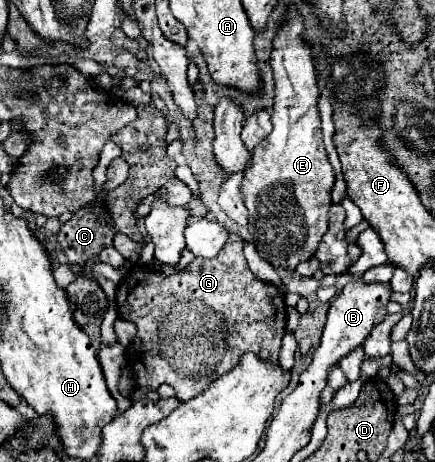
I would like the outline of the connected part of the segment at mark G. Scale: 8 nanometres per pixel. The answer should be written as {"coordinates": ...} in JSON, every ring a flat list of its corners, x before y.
{"coordinates":[[230,233,228,243,214,259,196,257,188,267,174,275,164,275,158,271,146,271,144,267,128,275,116,293,118,315,122,319,134,321,138,327,136,339,130,343,126,359,136,377,136,391,132,401,146,397,150,389,168,383,174,387,178,399,188,401,208,387,208,383,226,371,230,371,246,351,254,351,262,359,278,361,280,341,286,331,286,305,284,295,272,283,258,279,246,263,242,237]]}

